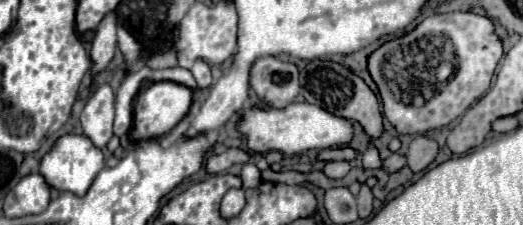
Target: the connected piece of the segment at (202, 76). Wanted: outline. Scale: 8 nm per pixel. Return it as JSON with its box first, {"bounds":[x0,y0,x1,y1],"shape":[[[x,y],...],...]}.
{"bounds":[191,60,211,90],"shape":[[[197,60],[197,62],[193,64],[193,68],[191,68],[191,74],[195,76],[199,90],[205,90],[205,88],[211,86],[211,68],[209,68],[207,62]]]}

